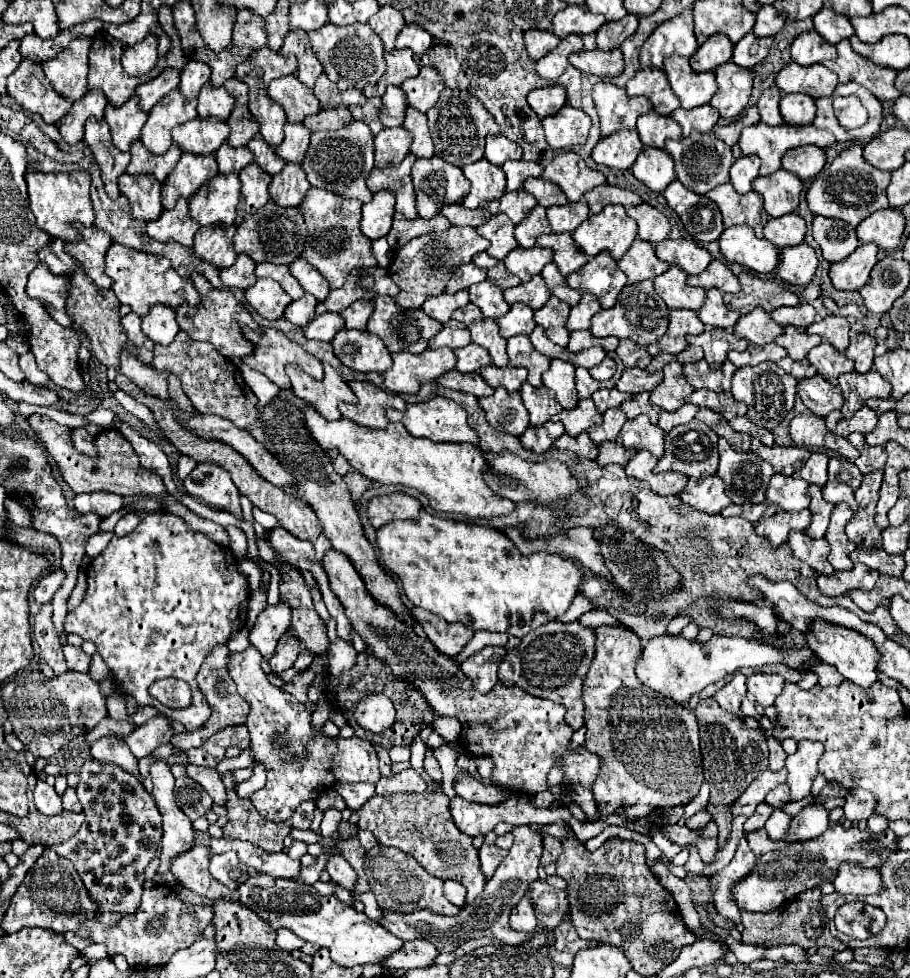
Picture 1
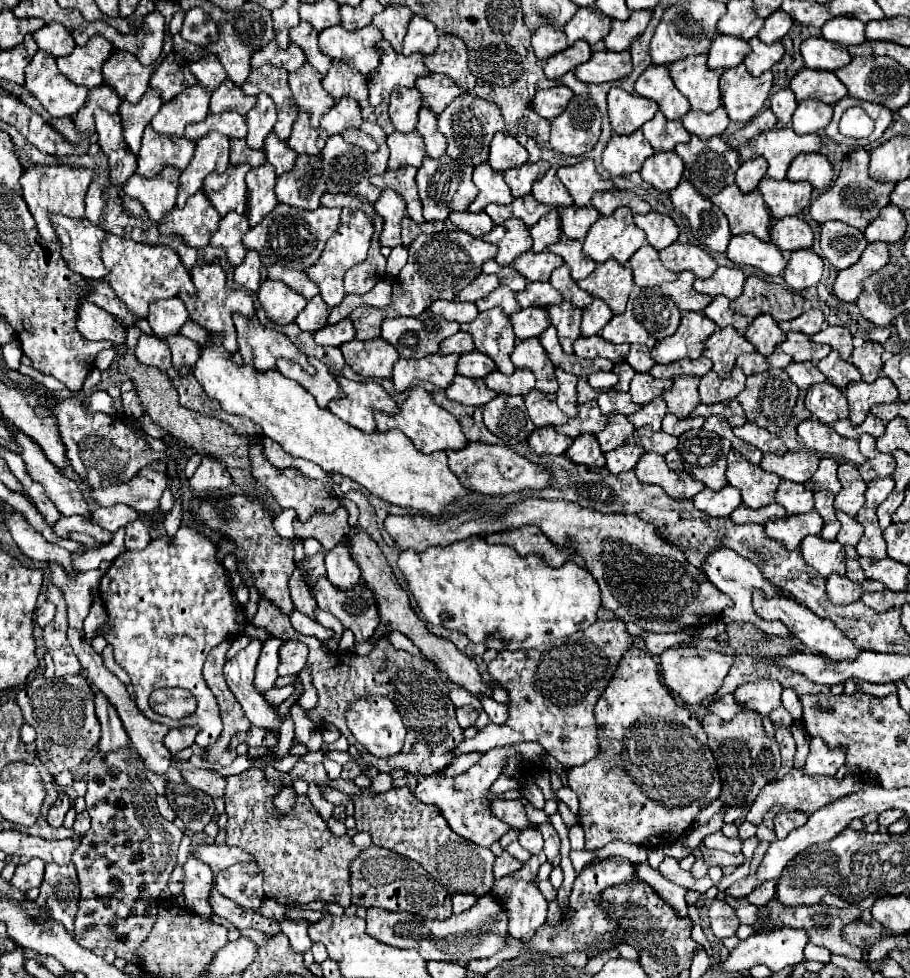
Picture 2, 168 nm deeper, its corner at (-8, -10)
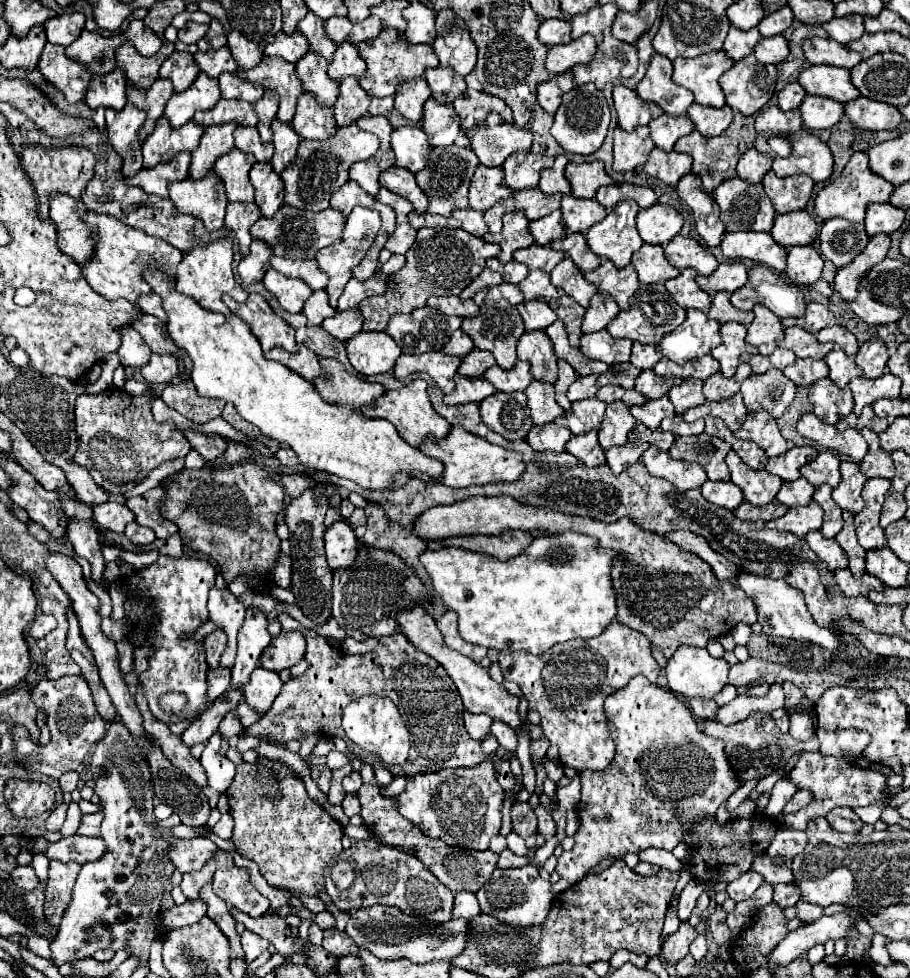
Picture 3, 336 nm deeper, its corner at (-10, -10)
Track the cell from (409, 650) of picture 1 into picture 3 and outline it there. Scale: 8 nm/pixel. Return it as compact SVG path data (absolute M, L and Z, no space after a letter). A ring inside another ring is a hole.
M342 520L334 522L326 530L324 540L326 540L326 558L332 570L352 566L356 558L356 550L358 550L358 538L346 522Z

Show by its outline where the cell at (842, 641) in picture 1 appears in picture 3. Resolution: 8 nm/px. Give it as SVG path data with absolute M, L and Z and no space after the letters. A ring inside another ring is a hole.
M738 570L736 586L740 590L744 590L746 596L754 602L754 606L758 610L758 622L762 624L764 634L792 638L792 640L810 640L810 642L814 642L822 648L828 648L828 650L834 650L838 646L836 634L830 628L822 628L814 622L814 618L810 616L810 612L806 608L804 594L800 590L792 588L788 582L756 576L756 574L750 574L746 570Z

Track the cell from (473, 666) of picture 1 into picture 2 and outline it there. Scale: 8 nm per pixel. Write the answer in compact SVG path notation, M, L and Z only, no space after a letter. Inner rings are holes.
M480 698L480 702L494 724L504 724L508 720L508 706L506 704L496 702L494 698Z

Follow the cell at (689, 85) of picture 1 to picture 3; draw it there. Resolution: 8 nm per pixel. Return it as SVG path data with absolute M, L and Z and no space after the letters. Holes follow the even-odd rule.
M708 52L696 58L676 58L672 80L688 88L698 104L722 108L726 104L724 92L718 84L718 78L732 68L732 58L720 52Z

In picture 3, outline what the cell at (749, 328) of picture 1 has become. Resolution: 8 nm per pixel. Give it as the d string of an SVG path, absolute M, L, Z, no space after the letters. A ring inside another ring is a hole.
M754 306L754 322L748 326L746 342L758 348L762 356L768 356L776 350L776 342L784 338L784 328L780 324L780 318L772 314L766 306Z

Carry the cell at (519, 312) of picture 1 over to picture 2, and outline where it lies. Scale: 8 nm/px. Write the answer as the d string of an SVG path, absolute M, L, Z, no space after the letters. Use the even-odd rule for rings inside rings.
M524 308L510 316L510 322L514 326L514 334L518 340L528 340L528 338L538 338L548 326L548 314L544 308Z

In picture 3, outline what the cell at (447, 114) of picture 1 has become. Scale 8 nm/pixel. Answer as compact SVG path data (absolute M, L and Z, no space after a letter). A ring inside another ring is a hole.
M466 90L456 102L454 102L456 112L464 118L462 122L462 132L466 134L468 130L476 128L490 112L498 112L506 122L512 122L512 110L496 96L490 96L486 92L476 92L476 90Z

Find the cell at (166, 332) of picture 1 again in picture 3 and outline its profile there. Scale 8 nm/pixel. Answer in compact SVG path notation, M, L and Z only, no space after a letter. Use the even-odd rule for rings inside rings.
M144 294L138 298L138 306L146 312L146 314L152 314L160 320L166 322L166 314L164 314L164 308L162 308L162 302L160 302L160 296L158 294Z

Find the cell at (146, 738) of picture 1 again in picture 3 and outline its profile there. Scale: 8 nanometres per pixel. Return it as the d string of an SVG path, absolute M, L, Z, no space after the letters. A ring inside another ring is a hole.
M230 688L230 690L226 690L224 696L226 696L226 700L222 700L222 702L216 700L190 728L184 730L182 740L184 740L186 746L194 746L194 744L198 744L198 742L208 740L208 738L218 730L220 720L238 706L238 702L240 702L240 698L242 698L242 692Z

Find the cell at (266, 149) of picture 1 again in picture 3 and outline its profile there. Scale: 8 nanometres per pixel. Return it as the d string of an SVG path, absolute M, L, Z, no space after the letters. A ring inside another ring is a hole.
M278 118L272 122L272 132L274 132L272 166L274 166L274 172L280 174L294 160L296 148L300 144L300 136L294 132L290 124L284 124Z

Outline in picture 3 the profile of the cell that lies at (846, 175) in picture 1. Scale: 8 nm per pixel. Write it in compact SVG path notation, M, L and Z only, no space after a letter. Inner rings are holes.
M854 152L850 162L844 166L842 174L818 192L818 196L814 200L814 212L818 214L820 220L846 218L850 222L864 222L866 206L870 202L888 202L892 190L894 190L894 186L890 182L886 182L884 178L878 178L874 172L870 172L866 152Z

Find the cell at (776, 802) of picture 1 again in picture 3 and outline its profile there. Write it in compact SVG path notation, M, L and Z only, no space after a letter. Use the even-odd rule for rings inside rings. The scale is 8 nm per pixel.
M782 828L776 832L772 844L768 846L768 856L780 856L784 860L792 860L796 854L800 854L806 846L808 838L804 832L792 830L792 828Z

